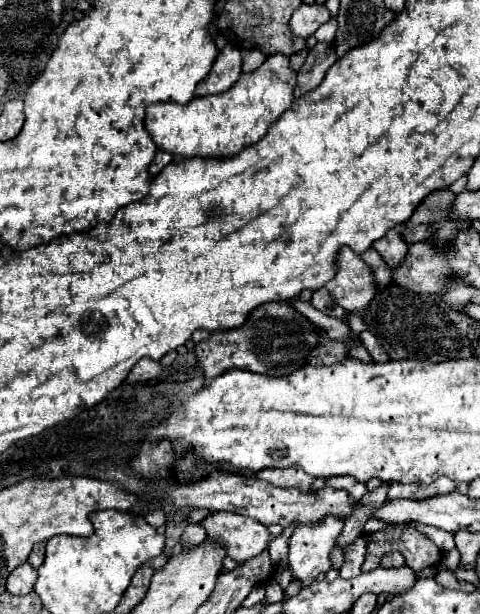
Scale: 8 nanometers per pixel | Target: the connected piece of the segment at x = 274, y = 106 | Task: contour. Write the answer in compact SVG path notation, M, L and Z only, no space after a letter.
M281 53L267 57L261 67L251 73L243 73L239 81L221 95L207 95L207 97L193 97L189 103L153 103L147 107L145 115L145 129L149 131L151 139L161 151L181 157L201 157L201 159L225 159L241 153L245 147L255 145L271 125L291 107L293 103L293 87L295 87L297 73L289 69L289 57L281 57Z

